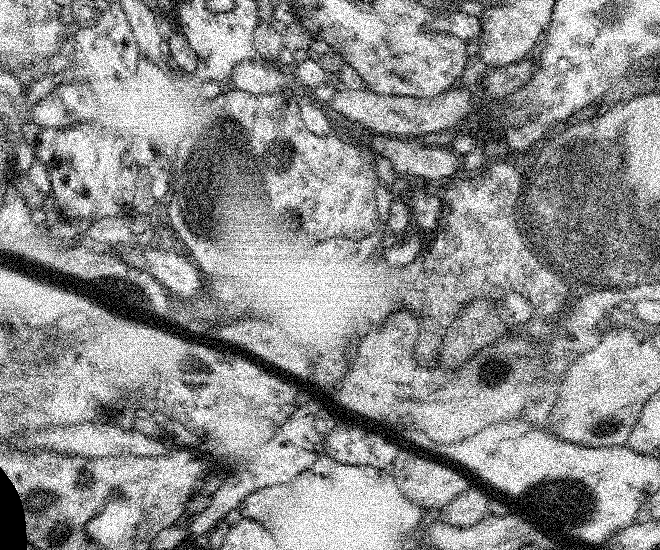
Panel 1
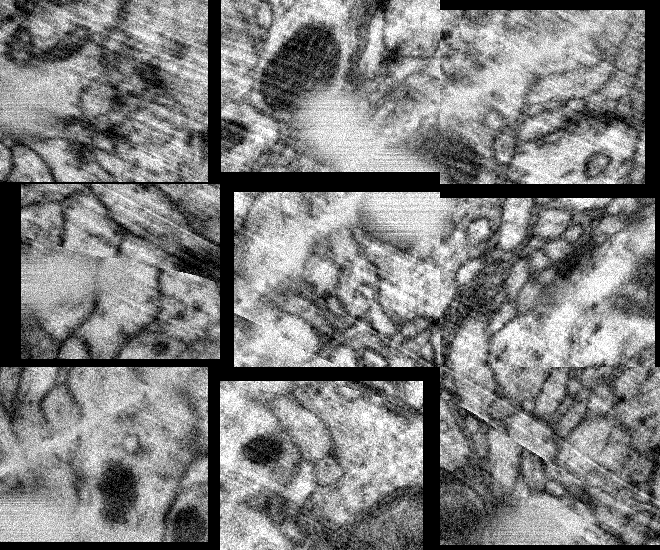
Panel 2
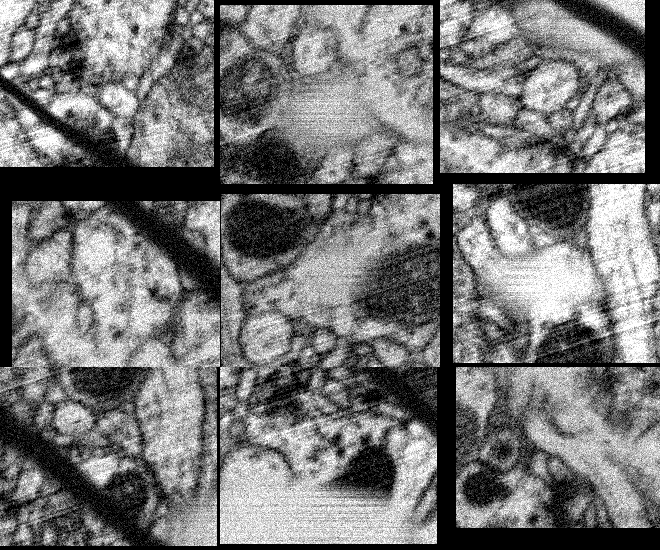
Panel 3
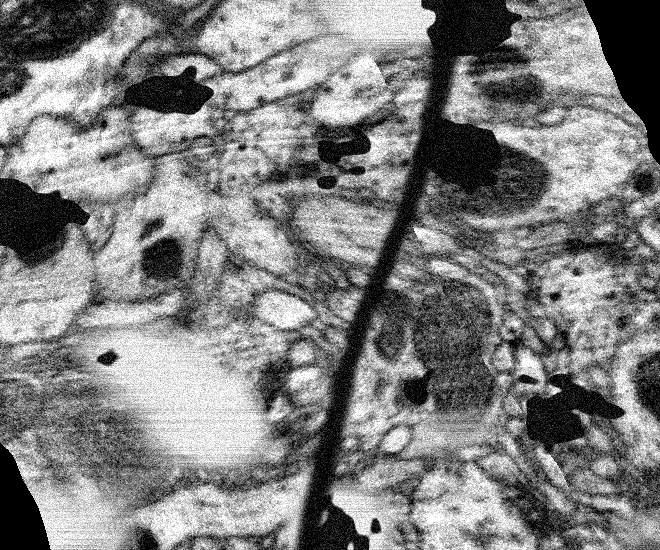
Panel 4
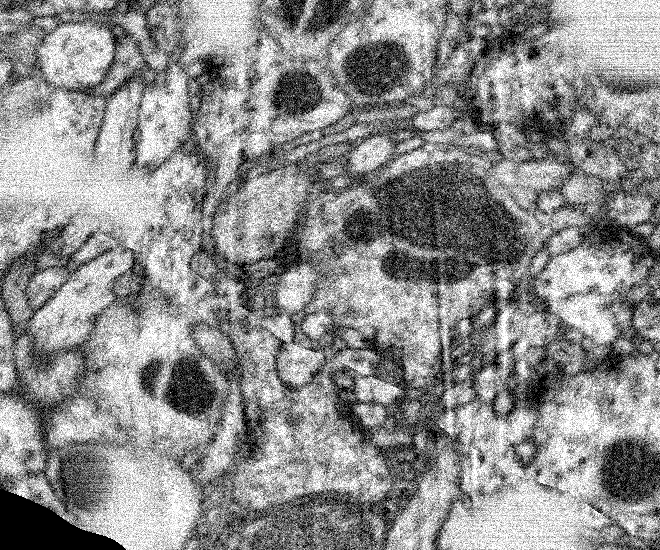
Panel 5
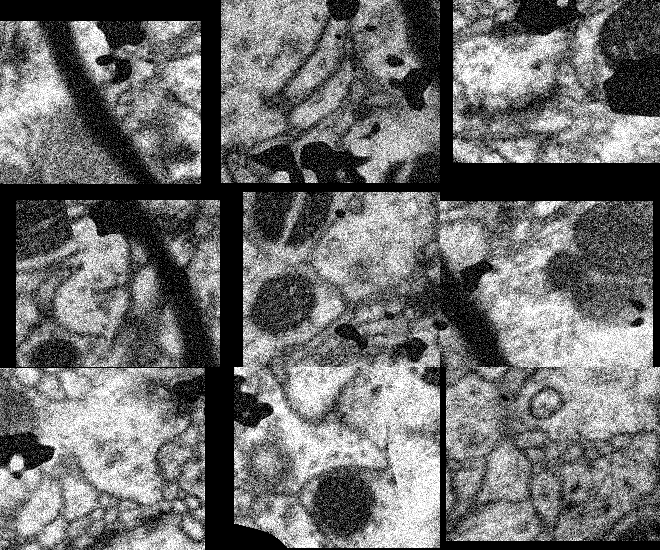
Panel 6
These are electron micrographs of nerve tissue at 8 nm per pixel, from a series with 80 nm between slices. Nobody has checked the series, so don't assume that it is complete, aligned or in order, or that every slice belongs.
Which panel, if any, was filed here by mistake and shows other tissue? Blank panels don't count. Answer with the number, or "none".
3

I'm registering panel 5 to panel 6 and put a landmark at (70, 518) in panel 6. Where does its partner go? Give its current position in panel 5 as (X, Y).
(525, 351)

